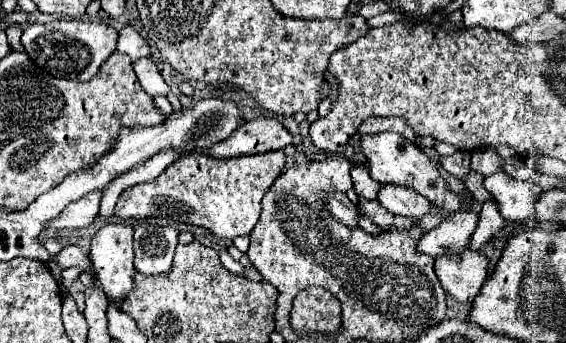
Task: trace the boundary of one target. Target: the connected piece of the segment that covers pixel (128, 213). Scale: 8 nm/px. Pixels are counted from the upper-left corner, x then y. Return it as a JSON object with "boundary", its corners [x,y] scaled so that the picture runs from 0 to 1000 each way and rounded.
{"boundary":[[[504,443],[376,461],[369,449],[330,449],[295,484],[274,525],[224,548],[203,601],[207,636],[284,630],[366,665],[387,694],[412,700],[443,682],[461,624],[461,577],[504,490]]]}

